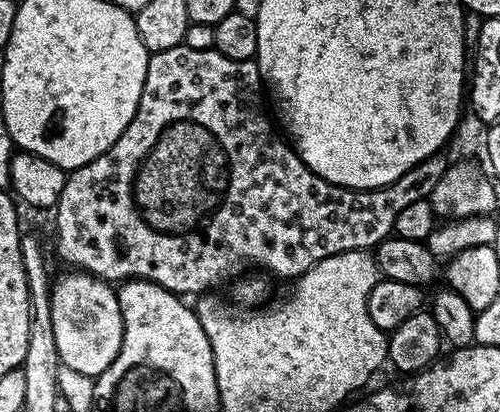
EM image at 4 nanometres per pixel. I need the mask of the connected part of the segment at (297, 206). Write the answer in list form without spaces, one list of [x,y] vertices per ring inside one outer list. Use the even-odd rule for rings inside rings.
[[[183,44],[183,45],[181,45],[181,46],[177,46],[177,47],[176,47],[176,48],[168,48],[168,49],[167,49],[167,50],[165,50],[165,51],[164,51],[164,52],[156,52],[156,53],[155,53],[155,54],[150,54],[150,59],[149,59],[149,60],[148,60],[148,72],[147,72],[147,73],[146,73],[146,79],[145,79],[145,80],[144,80],[144,88],[143,88],[143,89],[142,89],[142,91],[141,91],[141,92],[140,92],[140,104],[139,104],[139,105],[138,105],[138,107],[137,107],[137,108],[136,108],[136,116],[132,116],[132,120],[131,120],[131,121],[130,121],[130,123],[129,123],[129,124],[128,124],[128,128],[124,128],[124,132],[123,132],[123,133],[122,133],[122,134],[121,134],[121,136],[120,136],[120,137],[118,137],[118,139],[117,139],[117,140],[116,140],[116,144],[112,144],[112,148],[108,148],[108,149],[107,149],[107,150],[105,150],[105,152],[103,152],[103,154],[101,154],[101,155],[100,155],[100,156],[96,156],[96,160],[92,160],[92,161],[91,161],[91,162],[89,162],[89,163],[88,163],[88,164],[84,164],[84,165],[83,165],[83,166],[81,166],[81,167],[80,167],[80,168],[76,168],[76,169],[75,169],[75,170],[72,170],[72,171],[69,171],[69,173],[67,173],[67,175],[66,175],[66,183],[65,183],[65,184],[64,184],[64,192],[60,192],[60,200],[59,200],[59,201],[58,201],[58,204],[57,204],[57,207],[56,207],[56,209],[55,209],[55,210],[54,210],[54,211],[53,211],[53,214],[54,214],[54,213],[55,213],[55,214],[54,214],[54,226],[55,226],[55,228],[56,228],[56,229],[58,229],[58,254],[59,254],[59,256],[60,256],[60,257],[62,257],[62,258],[63,258],[63,260],[64,260],[64,261],[66,261],[66,262],[71,262],[71,264],[72,264],[72,265],[74,265],[74,266],[71,266],[71,267],[74,267],[74,268],[77,268],[77,269],[78,269],[78,270],[79,270],[79,271],[82,271],[82,272],[85,272],[85,273],[88,273],[88,274],[93,274],[93,275],[94,275],[94,277],[96,277],[96,278],[101,278],[101,279],[102,279],[102,281],[104,281],[104,282],[109,282],[109,283],[111,283],[111,284],[121,284],[121,283],[123,283],[123,282],[125,282],[125,281],[127,281],[127,280],[129,280],[129,279],[132,279],[132,278],[147,278],[147,279],[148,279],[148,281],[150,281],[150,282],[155,282],[155,283],[156,283],[156,284],[160,284],[160,288],[164,288],[164,289],[165,289],[165,290],[171,290],[171,292],[173,292],[173,294],[176,294],[176,295],[179,295],[179,296],[187,296],[187,295],[186,295],[186,294],[194,294],[194,295],[193,295],[193,296],[202,296],[202,295],[205,295],[205,294],[206,294],[206,293],[207,293],[207,292],[210,292],[210,291],[213,291],[213,290],[210,290],[210,289],[212,289],[212,288],[213,288],[213,286],[218,286],[218,285],[220,285],[220,284],[221,284],[221,282],[222,282],[222,281],[224,281],[224,280],[225,280],[225,278],[226,278],[226,277],[228,277],[228,276],[229,276],[229,274],[230,274],[230,273],[232,273],[232,272],[233,272],[233,270],[238,270],[238,269],[240,269],[240,268],[241,268],[241,266],[263,266],[263,268],[264,268],[264,269],[266,269],[266,270],[271,270],[271,272],[272,272],[272,273],[274,273],[274,274],[279,274],[279,276],[280,276],[280,277],[282,277],[282,278],[290,278],[290,279],[289,279],[289,280],[297,280],[297,279],[299,279],[299,278],[301,278],[301,277],[302,277],[302,275],[304,275],[304,274],[306,274],[306,273],[307,273],[307,272],[308,272],[308,268],[312,268],[312,267],[313,267],[313,266],[315,266],[315,265],[316,265],[316,264],[320,264],[320,260],[324,260],[324,259],[325,259],[325,258],[327,258],[327,257],[328,257],[328,256],[336,256],[336,255],[337,255],[337,254],[339,254],[339,253],[340,253],[340,252],[352,252],[352,251],[353,251],[353,250],[370,250],[370,249],[371,249],[371,248],[376,248],[376,247],[377,247],[377,246],[378,246],[378,245],[379,245],[379,244],[380,244],[380,243],[381,243],[381,242],[383,242],[383,241],[384,241],[384,239],[385,239],[385,238],[389,238],[389,237],[391,237],[391,235],[393,235],[393,234],[394,234],[394,225],[395,225],[395,224],[396,224],[396,216],[400,216],[400,212],[401,212],[401,211],[402,211],[402,210],[403,210],[403,209],[404,209],[404,207],[405,207],[405,206],[407,206],[407,205],[408,205],[408,204],[416,204],[416,200],[427,200],[427,199],[429,199],[429,197],[430,197],[430,194],[431,194],[431,193],[432,193],[432,191],[433,191],[433,190],[434,190],[434,189],[435,189],[435,188],[436,188],[436,183],[438,183],[438,181],[439,181],[439,180],[440,180],[440,176],[444,176],[444,172],[445,172],[445,171],[446,171],[446,168],[447,168],[447,165],[448,165],[448,162],[447,162],[447,159],[446,159],[446,160],[444,160],[444,159],[442,159],[442,157],[443,157],[443,155],[442,155],[442,154],[441,154],[441,153],[436,153],[436,154],[433,154],[433,156],[431,156],[431,157],[430,157],[430,158],[426,158],[426,159],[424,159],[424,160],[423,160],[423,161],[422,161],[422,162],[421,162],[421,163],[420,163],[420,164],[416,164],[416,165],[415,165],[415,166],[413,166],[413,167],[412,167],[412,168],[408,168],[408,172],[404,172],[404,176],[400,176],[400,177],[399,177],[399,178],[398,178],[398,179],[397,179],[397,180],[395,180],[395,182],[393,182],[393,183],[392,183],[392,184],[388,184],[388,185],[387,185],[387,186],[377,186],[377,188],[376,188],[376,189],[374,189],[374,190],[352,190],[352,189],[350,189],[350,187],[348,187],[348,186],[338,186],[338,185],[336,185],[336,183],[334,183],[334,182],[329,182],[329,181],[328,181],[328,180],[324,180],[324,179],[323,179],[323,178],[321,178],[321,177],[320,177],[320,175],[319,175],[319,174],[314,174],[314,173],[313,173],[313,172],[312,172],[312,171],[310,171],[310,170],[309,170],[309,169],[308,169],[308,167],[306,167],[306,165],[305,165],[305,164],[304,164],[304,160],[303,160],[303,159],[302,159],[302,158],[301,158],[301,156],[300,156],[300,155],[299,155],[299,154],[298,154],[298,153],[296,153],[296,152],[295,152],[295,151],[294,151],[294,148],[293,148],[293,145],[291,145],[291,143],[290,143],[290,142],[289,142],[289,141],[287,141],[287,139],[286,139],[286,138],[285,138],[285,137],[283,137],[283,135],[282,135],[282,134],[281,134],[281,133],[279,133],[279,131],[278,131],[278,130],[277,130],[277,129],[276,129],[276,126],[275,126],[275,130],[276,130],[276,131],[274,131],[274,126],[273,126],[273,124],[272,124],[272,123],[270,123],[270,118],[269,118],[269,116],[268,116],[268,115],[266,115],[266,106],[265,106],[265,104],[264,104],[264,103],[262,103],[262,94],[263,94],[263,98],[264,98],[264,83],[263,83],[263,80],[262,80],[262,73],[260,73],[260,71],[258,71],[258,64],[257,64],[257,61],[254,61],[254,60],[251,60],[251,61],[249,61],[249,62],[245,62],[245,61],[244,61],[244,60],[228,60],[228,56],[224,56],[224,55],[223,55],[223,54],[222,54],[222,53],[220,53],[220,51],[218,51],[218,50],[216,50],[216,49],[213,49],[213,50],[201,50],[201,49],[200,49],[200,48],[188,48],[188,47],[187,47],[187,46],[186,46],[186,45],[184,45],[184,44]]]

